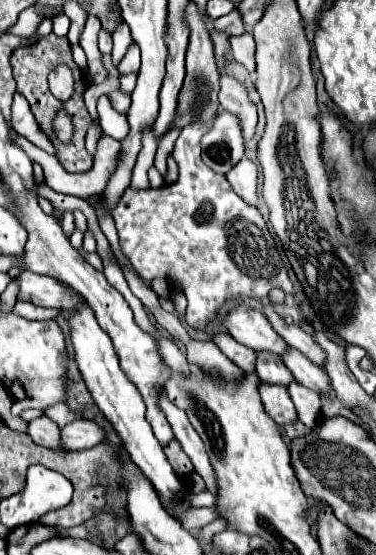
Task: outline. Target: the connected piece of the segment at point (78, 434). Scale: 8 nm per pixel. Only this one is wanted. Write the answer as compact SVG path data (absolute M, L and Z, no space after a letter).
M92 420L70 422L68 426L62 428L62 442L70 452L94 448L102 440L104 440L104 430Z

